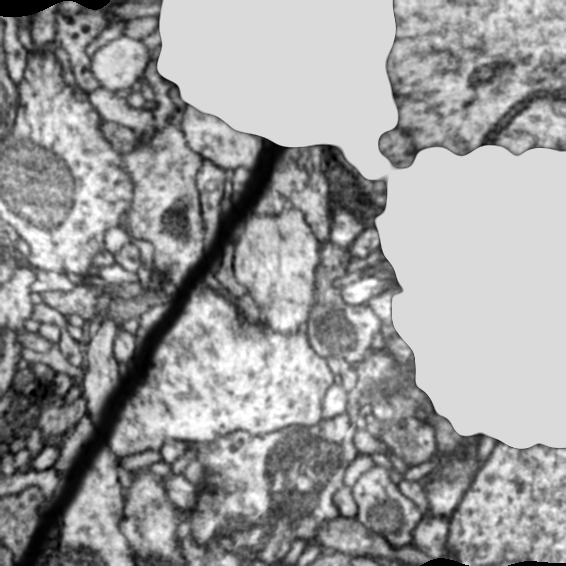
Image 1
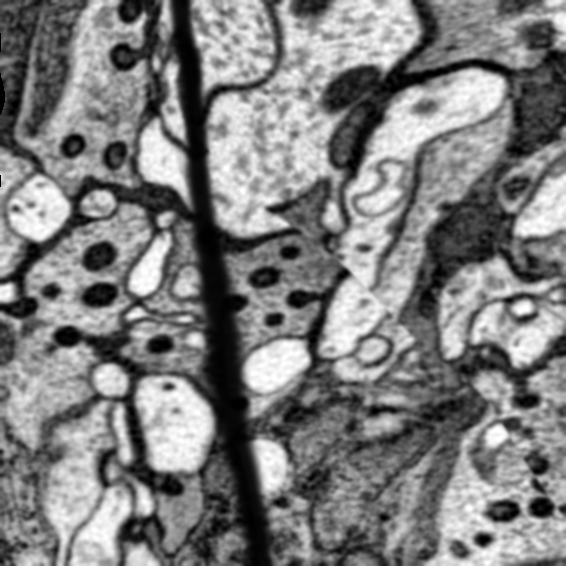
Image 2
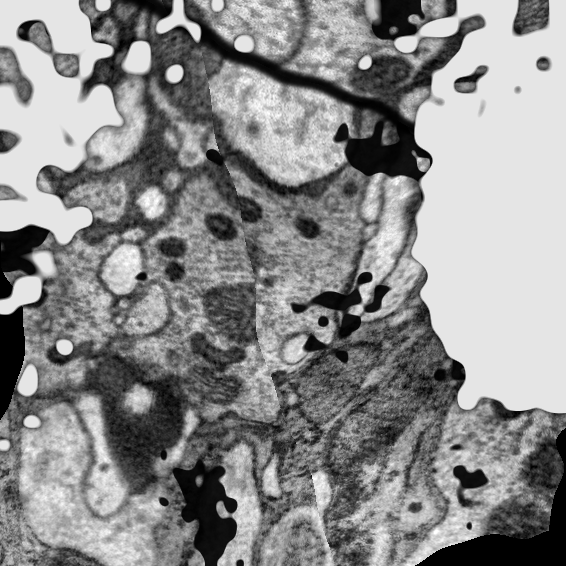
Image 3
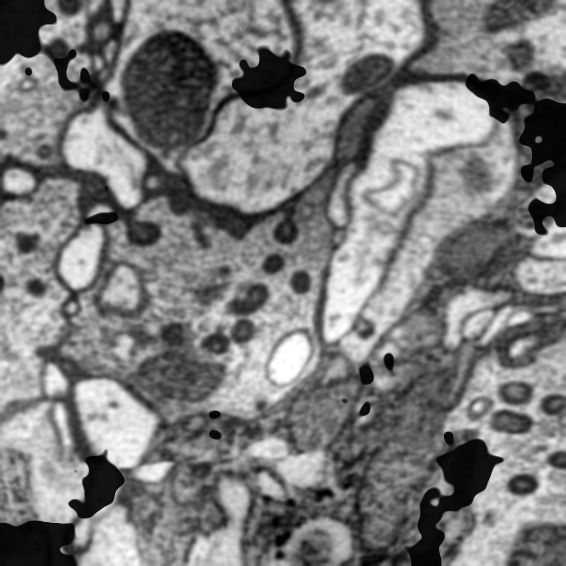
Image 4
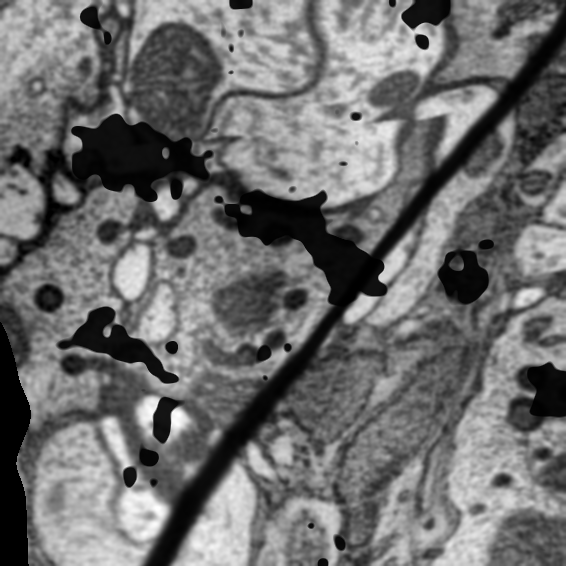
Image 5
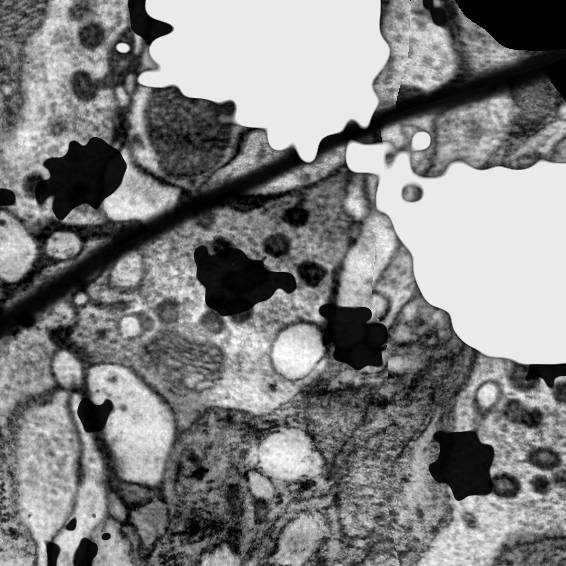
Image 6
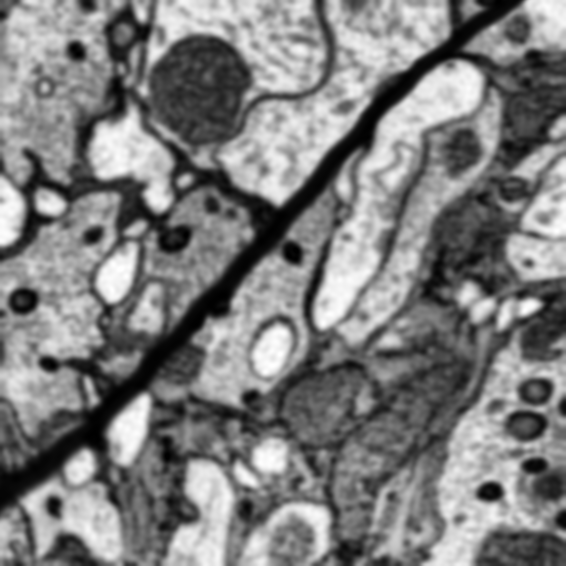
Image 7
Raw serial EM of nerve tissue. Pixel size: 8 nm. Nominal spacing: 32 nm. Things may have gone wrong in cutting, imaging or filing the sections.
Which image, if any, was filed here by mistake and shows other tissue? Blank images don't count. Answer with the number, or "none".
1

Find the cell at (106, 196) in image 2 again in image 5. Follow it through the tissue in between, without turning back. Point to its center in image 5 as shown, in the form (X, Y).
(65, 192)

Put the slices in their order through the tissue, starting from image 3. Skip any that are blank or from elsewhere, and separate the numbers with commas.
3, 5, 7, 4, 6, 2

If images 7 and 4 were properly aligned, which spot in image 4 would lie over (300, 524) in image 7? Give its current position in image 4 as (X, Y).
(323, 534)

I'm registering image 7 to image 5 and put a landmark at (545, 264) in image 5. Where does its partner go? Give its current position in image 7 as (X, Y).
(535, 273)

